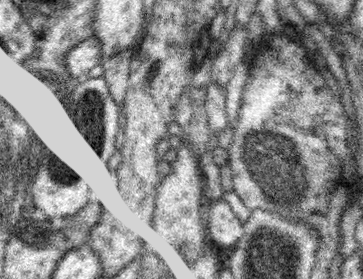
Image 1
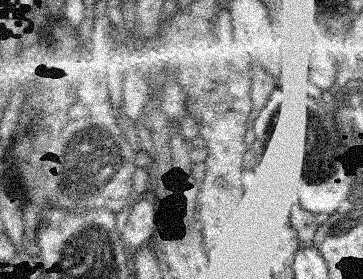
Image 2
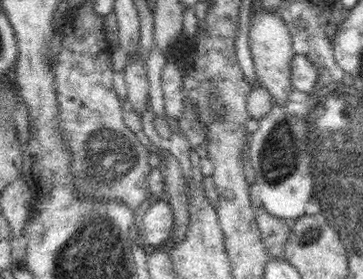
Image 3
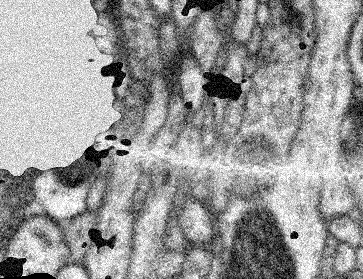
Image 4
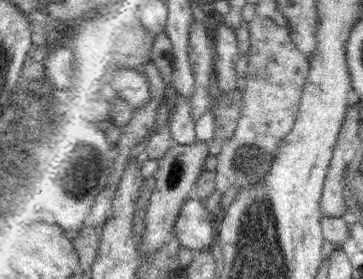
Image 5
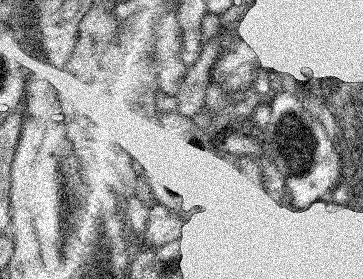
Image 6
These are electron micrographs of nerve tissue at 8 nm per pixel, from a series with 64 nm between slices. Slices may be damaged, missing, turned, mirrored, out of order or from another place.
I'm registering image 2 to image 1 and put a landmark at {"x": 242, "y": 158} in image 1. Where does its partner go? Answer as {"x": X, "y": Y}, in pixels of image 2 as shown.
{"x": 119, "y": 159}

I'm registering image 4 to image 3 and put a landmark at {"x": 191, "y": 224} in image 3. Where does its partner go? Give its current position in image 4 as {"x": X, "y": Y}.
{"x": 164, "y": 225}

